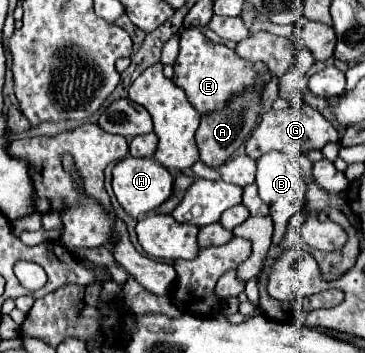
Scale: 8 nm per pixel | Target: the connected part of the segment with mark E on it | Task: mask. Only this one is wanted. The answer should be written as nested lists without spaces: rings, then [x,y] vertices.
[[[187,28],[181,34],[181,48],[175,60],[173,82],[187,92],[189,102],[199,114],[207,114],[211,110],[223,108],[225,100],[231,94],[241,92],[241,88],[253,86],[257,82],[257,74],[263,74],[263,70],[267,70],[267,66],[263,66],[261,62],[251,70],[251,62],[239,58],[229,46],[209,40],[199,28]]]

